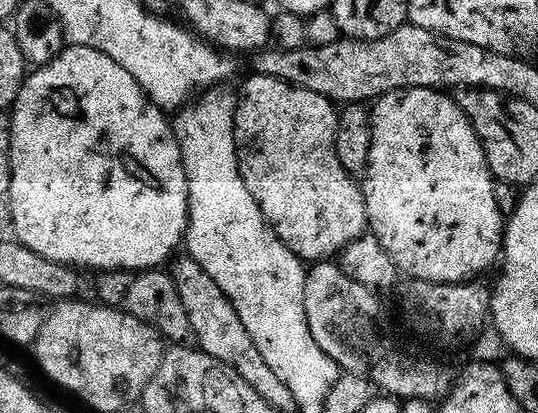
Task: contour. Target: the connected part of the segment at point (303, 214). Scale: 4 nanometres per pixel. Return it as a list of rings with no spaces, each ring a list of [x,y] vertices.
[[[253,73],[235,93],[237,106],[233,116],[233,138],[239,163],[239,175],[247,183],[247,191],[255,195],[259,211],[267,223],[287,243],[287,247],[302,262],[312,263],[333,259],[351,239],[366,232],[365,197],[361,193],[358,178],[343,171],[339,155],[335,155],[335,127],[338,110],[328,101],[307,87],[295,87],[283,79],[271,75]]]

